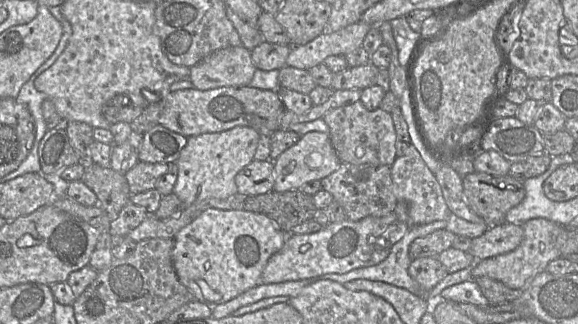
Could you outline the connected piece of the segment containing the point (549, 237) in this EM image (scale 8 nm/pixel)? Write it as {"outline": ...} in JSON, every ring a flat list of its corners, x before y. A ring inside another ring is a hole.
{"outline":[[534,218,523,225,524,237,521,244,513,251,483,260,476,260,472,266,473,279,489,277,498,280,514,290,522,290,538,274,544,272,549,262,560,258,555,248,555,239,561,225,545,218]]}

